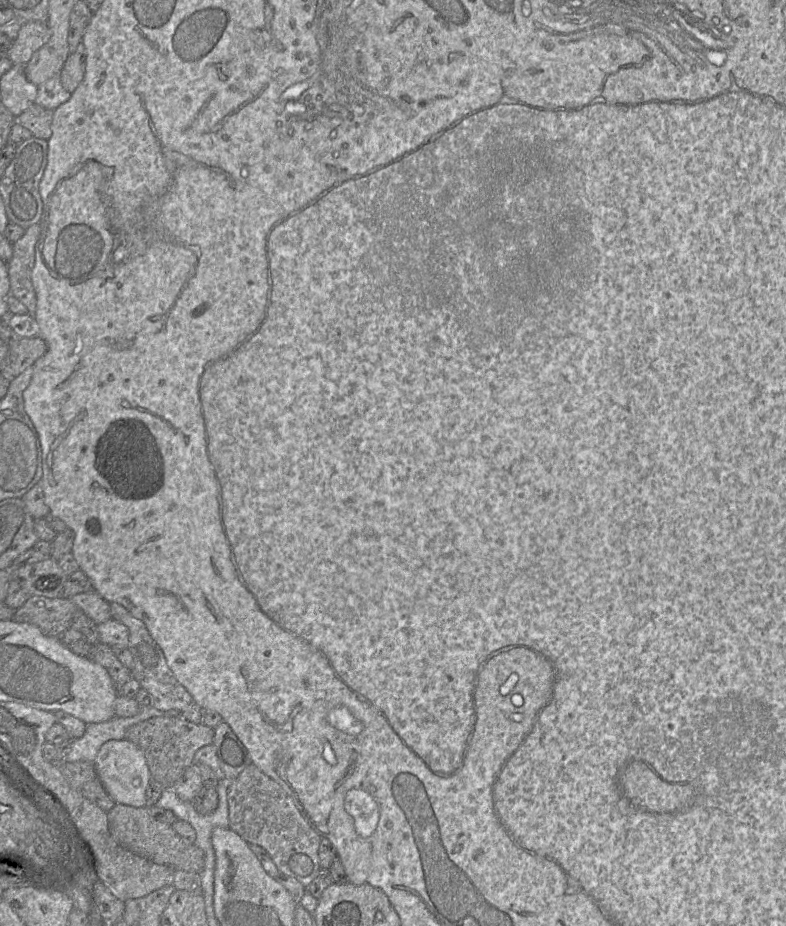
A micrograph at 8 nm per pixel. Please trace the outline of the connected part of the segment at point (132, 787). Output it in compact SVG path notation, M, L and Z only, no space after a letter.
M126 739L105 742L96 755L94 767L103 788L115 803L146 807L146 789L151 773L144 753L137 745Z

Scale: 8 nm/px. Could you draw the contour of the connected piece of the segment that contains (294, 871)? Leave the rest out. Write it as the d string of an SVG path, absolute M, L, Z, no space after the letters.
M250 763L230 783L227 802L229 828L236 832L248 844L256 844L264 848L282 874L295 878L307 888L320 872L318 850L322 837L301 815L293 799L285 790L254 764Z

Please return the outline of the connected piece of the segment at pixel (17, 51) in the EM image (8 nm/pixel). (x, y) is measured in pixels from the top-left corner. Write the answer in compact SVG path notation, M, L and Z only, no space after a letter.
M21 22L17 38L12 42L6 56L13 65L26 65L32 55L50 39L47 22Z

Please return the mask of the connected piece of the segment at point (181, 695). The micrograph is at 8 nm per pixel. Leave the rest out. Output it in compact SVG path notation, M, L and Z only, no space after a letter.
M111 603L112 618L121 622L129 629L128 649L133 656L132 678L139 682L153 697L153 707L161 711L181 712L193 704L193 698L186 688L181 685L168 667L166 658L159 645L151 637L145 624L118 603Z

